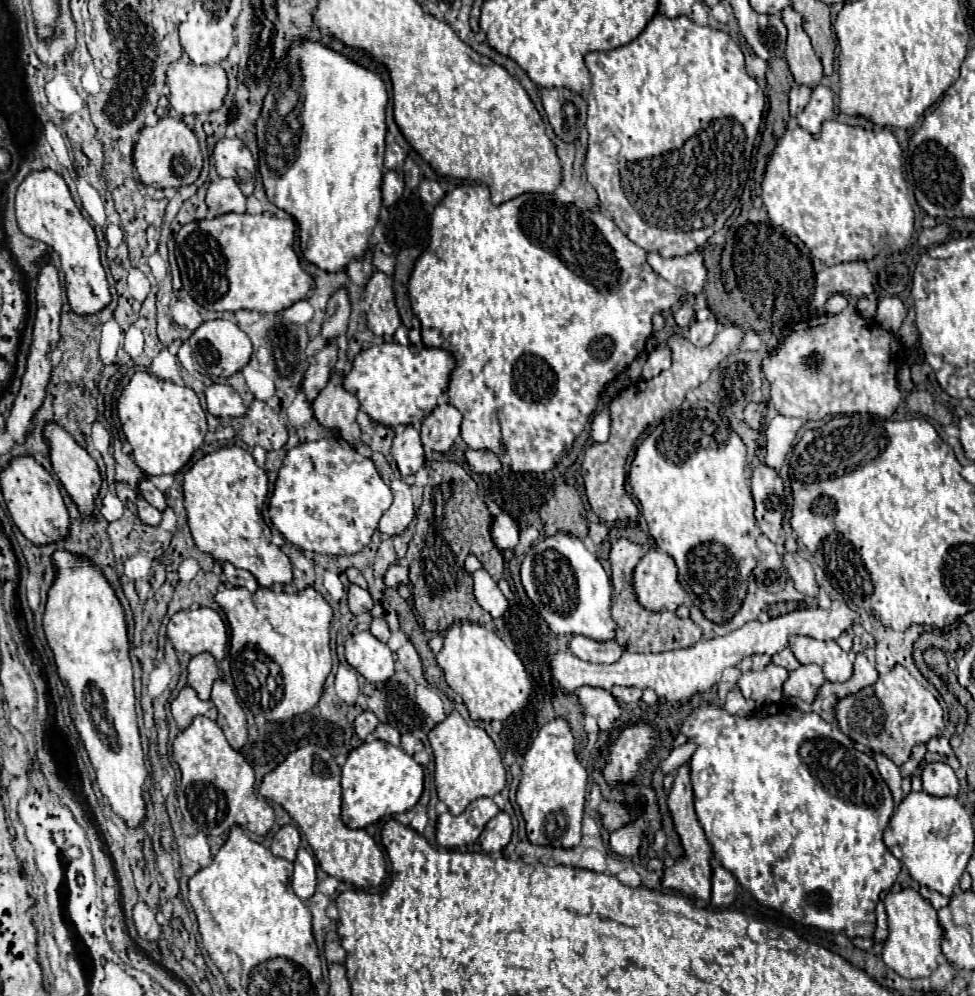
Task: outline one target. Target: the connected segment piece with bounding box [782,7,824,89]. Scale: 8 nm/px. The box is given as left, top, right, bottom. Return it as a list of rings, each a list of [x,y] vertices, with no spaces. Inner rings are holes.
[[[786,7],[782,11],[782,21],[788,27],[786,61],[788,61],[788,67],[792,71],[794,83],[808,85],[810,89],[814,89],[816,85],[822,83],[824,75],[822,75],[820,59],[816,57],[812,43],[802,29],[802,19],[792,7]]]

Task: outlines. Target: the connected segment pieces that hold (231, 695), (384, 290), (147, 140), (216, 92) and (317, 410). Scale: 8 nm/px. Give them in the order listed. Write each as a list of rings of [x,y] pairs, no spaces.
[[[216,679],[210,699],[218,709],[216,723],[224,731],[228,743],[234,749],[240,749],[246,743],[248,727],[246,727],[246,715],[238,703],[234,689],[230,685],[226,685],[222,679]]]
[[[376,271],[368,285],[366,285],[366,301],[370,305],[368,311],[368,327],[376,335],[394,335],[394,331],[400,327],[400,315],[394,303],[394,291],[388,285],[386,279],[392,279],[390,275],[384,275],[382,271]]]
[[[162,117],[154,127],[144,127],[140,139],[134,147],[134,167],[144,185],[166,189],[190,185],[198,179],[202,171],[202,153],[196,135],[186,127],[186,123],[172,117]]]
[[[182,55],[178,61],[174,61],[168,67],[168,87],[170,87],[170,105],[178,115],[200,115],[200,113],[210,113],[222,107],[222,101],[228,93],[228,77],[226,71],[216,63],[216,65],[194,65],[188,55]]]
[[[332,375],[328,385],[312,403],[314,417],[324,429],[334,431],[340,439],[356,447],[360,441],[360,427],[356,423],[358,399],[342,387],[342,379]]]

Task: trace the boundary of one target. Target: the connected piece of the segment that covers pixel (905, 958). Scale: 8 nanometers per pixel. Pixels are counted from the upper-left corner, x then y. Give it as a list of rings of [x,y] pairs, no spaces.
[[[906,887],[902,891],[888,893],[884,899],[884,905],[886,905],[888,929],[890,929],[890,935],[888,935],[888,939],[884,943],[884,951],[882,951],[884,963],[906,979],[928,977],[938,967],[940,943],[944,937],[944,929],[940,927],[936,909],[914,887]]]

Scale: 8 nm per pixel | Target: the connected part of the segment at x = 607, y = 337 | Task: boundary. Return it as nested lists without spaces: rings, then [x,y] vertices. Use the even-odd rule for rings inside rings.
[[[470,185],[470,187],[456,187],[434,209],[430,225],[430,245],[414,265],[408,293],[412,295],[412,311],[422,323],[422,343],[430,349],[432,347],[444,349],[456,359],[456,367],[450,375],[450,385],[446,389],[446,395],[450,403],[462,413],[460,429],[464,443],[470,449],[488,449],[500,455],[502,451],[500,429],[502,429],[502,439],[504,439],[504,451],[500,455],[502,465],[520,473],[546,473],[562,459],[564,453],[572,449],[574,439],[584,431],[590,415],[596,411],[600,393],[606,387],[606,383],[616,379],[644,351],[646,339],[652,335],[652,315],[664,311],[664,307],[670,307],[674,303],[676,287],[672,287],[666,279],[656,275],[652,267],[648,267],[646,251],[636,243],[632,243],[616,227],[616,223],[610,217],[606,217],[602,211],[596,213],[580,211],[576,205],[562,203],[550,193],[526,193],[514,197],[514,201],[492,205],[490,191],[486,187]],[[496,395],[506,395],[506,407],[500,407],[500,423],[496,411]]]

